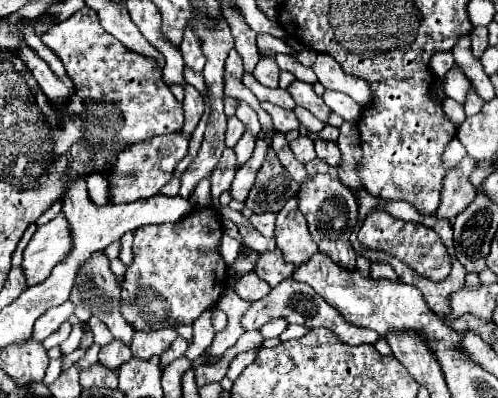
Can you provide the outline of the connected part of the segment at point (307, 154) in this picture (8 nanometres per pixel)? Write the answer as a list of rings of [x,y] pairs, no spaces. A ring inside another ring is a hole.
[[[297,137],[297,139],[291,141],[289,145],[291,145],[291,151],[295,153],[295,157],[297,157],[303,165],[315,159],[315,149],[313,149],[313,139],[311,139],[311,137]]]

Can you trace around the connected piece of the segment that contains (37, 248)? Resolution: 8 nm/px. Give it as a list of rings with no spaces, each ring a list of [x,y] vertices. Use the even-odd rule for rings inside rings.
[[[59,213],[55,219],[41,225],[25,247],[21,267],[25,269],[27,285],[37,285],[45,281],[51,275],[51,269],[71,255],[71,249],[71,225],[67,217]]]

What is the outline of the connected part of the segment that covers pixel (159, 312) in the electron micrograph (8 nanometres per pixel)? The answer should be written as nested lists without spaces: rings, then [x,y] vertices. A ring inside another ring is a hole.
[[[211,207],[201,209],[201,217],[191,213],[187,219],[177,223],[145,225],[135,231],[133,241],[133,263],[127,267],[123,281],[123,317],[133,329],[159,329],[177,327],[181,323],[193,323],[205,309],[217,305],[219,297],[227,287],[227,265],[219,255],[221,243],[221,217]]]

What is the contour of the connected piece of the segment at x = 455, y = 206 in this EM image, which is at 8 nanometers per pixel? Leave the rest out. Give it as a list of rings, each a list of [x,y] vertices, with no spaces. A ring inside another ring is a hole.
[[[463,157],[463,161],[455,169],[447,171],[447,177],[443,179],[443,193],[437,219],[453,221],[471,203],[471,197],[475,197],[475,187],[469,179],[475,167],[477,165],[475,161],[471,161],[471,157]]]

